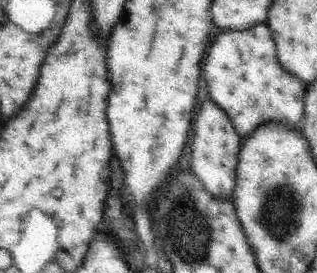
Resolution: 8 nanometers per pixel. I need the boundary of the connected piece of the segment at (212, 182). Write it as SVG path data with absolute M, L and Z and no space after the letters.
M204 101L202 109L194 117L194 135L192 135L192 171L202 179L204 187L222 199L230 199L234 191L236 179L236 164L241 148L240 137L231 119L226 119L226 113L212 105L212 101Z

